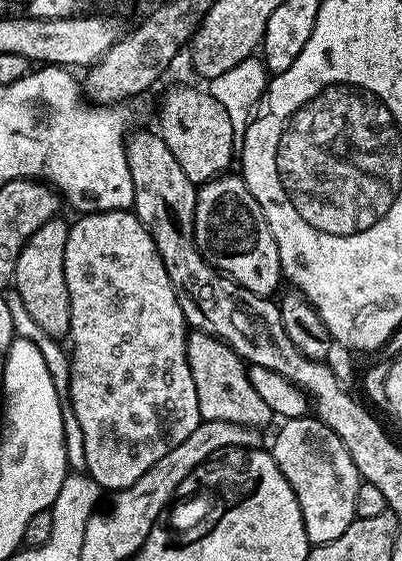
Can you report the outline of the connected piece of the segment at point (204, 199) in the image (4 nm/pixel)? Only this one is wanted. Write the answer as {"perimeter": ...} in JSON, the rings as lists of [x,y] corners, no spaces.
{"perimeter":[[[226,172],[198,188],[193,238],[208,265],[247,287],[247,291],[272,298],[273,292],[283,285],[279,251],[271,227],[267,227],[267,219],[244,177],[236,172]]]}

